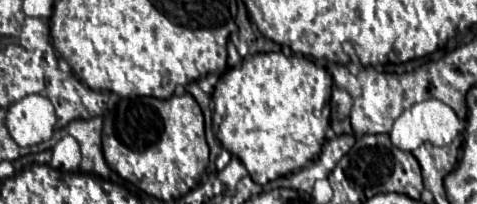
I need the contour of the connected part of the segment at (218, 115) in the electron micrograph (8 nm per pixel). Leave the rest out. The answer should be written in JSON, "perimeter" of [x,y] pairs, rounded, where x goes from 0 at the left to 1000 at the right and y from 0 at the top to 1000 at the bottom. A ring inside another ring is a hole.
{"perimeter":[[[591,255],[526,270],[505,328],[480,328],[451,417],[442,471],[451,662],[468,730],[509,789],[526,877],[556,907],[639,819],[673,750],[690,623],[694,436],[694,368],[652,289],[597,279]]]}

